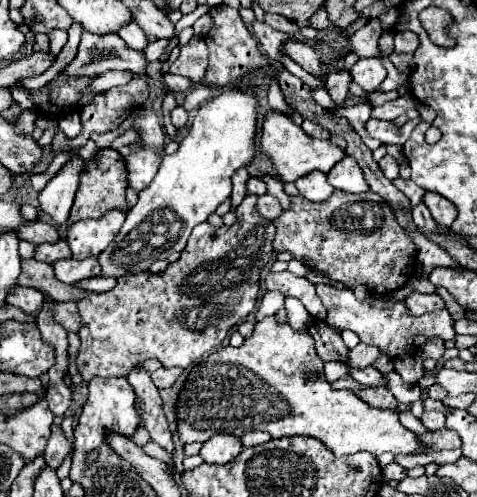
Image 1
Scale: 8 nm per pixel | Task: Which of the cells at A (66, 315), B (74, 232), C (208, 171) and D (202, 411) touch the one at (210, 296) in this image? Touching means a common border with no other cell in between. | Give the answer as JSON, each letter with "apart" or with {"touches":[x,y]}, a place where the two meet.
{"A":{"touches":[80,317]},"B":"apart","C":{"touches":[191,233]},"D":{"touches":[208,355]}}

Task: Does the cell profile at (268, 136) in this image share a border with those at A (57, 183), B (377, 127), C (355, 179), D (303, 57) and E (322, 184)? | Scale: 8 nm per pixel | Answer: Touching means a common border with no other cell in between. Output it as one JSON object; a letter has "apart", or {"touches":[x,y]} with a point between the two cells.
{"A":"apart","B":"apart","C":{"touches":[335,164]},"D":"apart","E":{"touches":[310,173]}}

